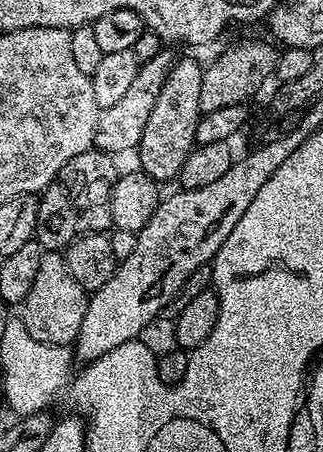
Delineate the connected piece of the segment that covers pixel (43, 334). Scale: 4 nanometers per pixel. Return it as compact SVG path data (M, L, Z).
M48 251L38 263L38 275L30 287L30 295L26 295L22 306L22 320L26 331L34 339L47 345L71 346L76 340L78 327L82 325L82 315L86 315L89 294L70 275L70 267L66 267L63 252Z

